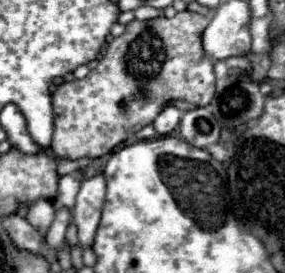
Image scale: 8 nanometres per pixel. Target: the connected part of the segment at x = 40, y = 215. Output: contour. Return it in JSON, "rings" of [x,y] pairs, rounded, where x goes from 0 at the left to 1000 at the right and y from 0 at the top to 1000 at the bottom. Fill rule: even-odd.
{"rings":[[[133,729],[119,744],[105,744],[91,758],[91,810],[105,810],[105,824],[119,824],[119,839],[133,839],[140,853],[161,853],[182,802],[189,802],[189,758],[168,729]]]}

